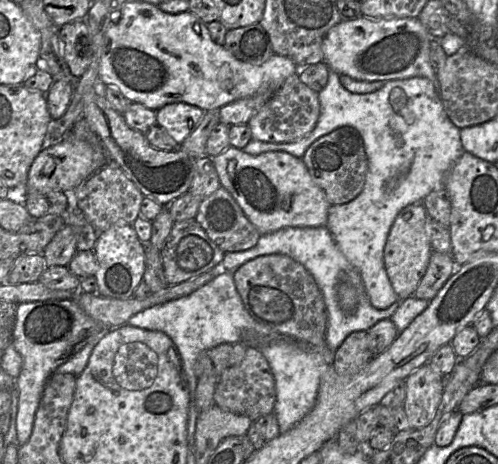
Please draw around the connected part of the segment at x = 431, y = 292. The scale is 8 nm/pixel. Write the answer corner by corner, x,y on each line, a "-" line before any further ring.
433,251
427,270
414,295
419,299
432,300
456,270
451,254

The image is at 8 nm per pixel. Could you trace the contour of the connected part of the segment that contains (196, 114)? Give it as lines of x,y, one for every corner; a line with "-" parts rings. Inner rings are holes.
171,103
156,111
157,124
180,145
199,126
205,111
186,104

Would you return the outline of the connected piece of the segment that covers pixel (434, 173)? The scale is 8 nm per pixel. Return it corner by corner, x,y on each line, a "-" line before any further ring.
329,70
327,84
319,93
320,117
315,129
307,137
291,143
251,140
242,150
250,155
283,151
302,158
313,142
339,127
351,126
360,133
369,164
364,188
350,202
330,206
326,227
347,260
359,269
371,305
384,310
399,301
384,264
384,248
391,226
403,208
422,202
433,190
445,189
445,180
451,167
464,152
460,128
448,118
437,90
436,80
418,76
388,80
380,89
360,94
346,90
340,83
339,76
336,71

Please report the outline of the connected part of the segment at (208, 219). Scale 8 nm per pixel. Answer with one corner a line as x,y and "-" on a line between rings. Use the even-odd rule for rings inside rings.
222,186
201,202
195,220
224,252
248,250
261,236
237,201

